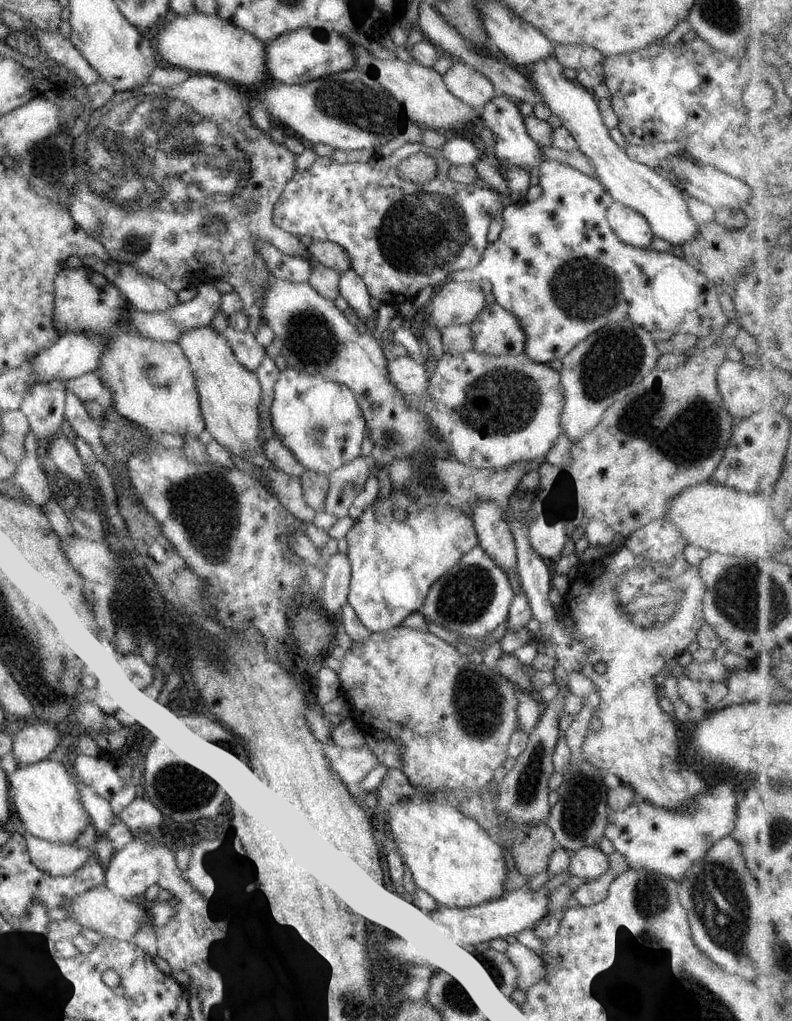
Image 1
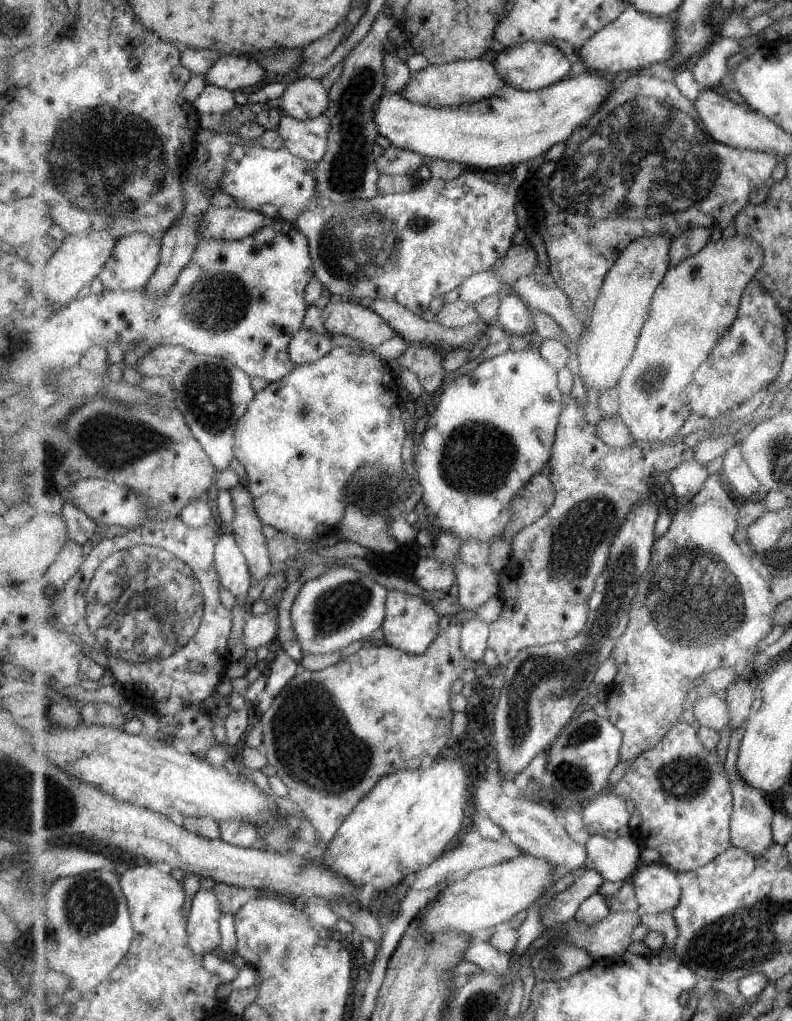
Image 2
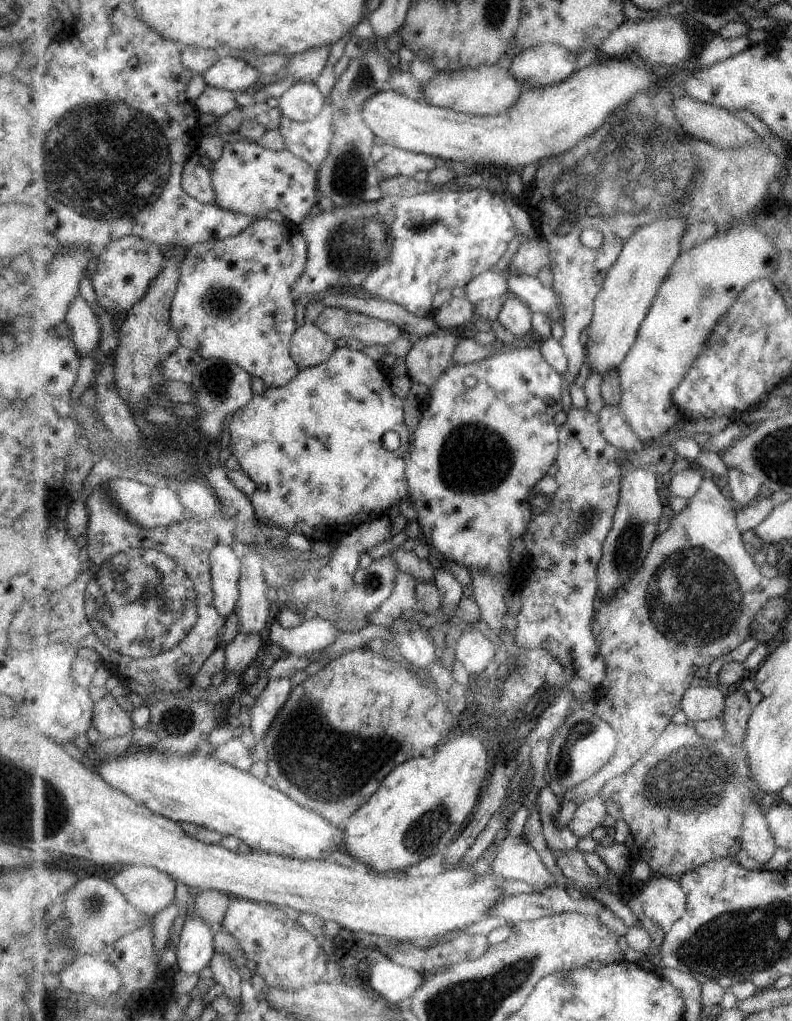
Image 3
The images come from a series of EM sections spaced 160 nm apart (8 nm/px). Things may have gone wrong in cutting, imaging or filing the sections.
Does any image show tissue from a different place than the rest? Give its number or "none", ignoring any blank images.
none

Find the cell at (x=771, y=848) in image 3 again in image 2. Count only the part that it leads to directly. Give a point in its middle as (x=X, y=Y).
(x=752, y=829)

